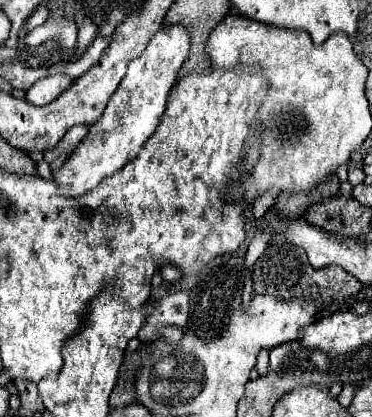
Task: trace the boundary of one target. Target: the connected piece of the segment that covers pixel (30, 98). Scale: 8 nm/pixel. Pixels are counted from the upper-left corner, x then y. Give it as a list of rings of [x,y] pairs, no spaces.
[[[50,75],[50,77],[44,77],[40,79],[38,83],[34,83],[34,87],[30,87],[26,91],[26,101],[30,105],[36,105],[36,107],[42,107],[42,105],[48,105],[52,103],[64,89],[68,89],[74,81],[70,81],[70,77],[64,77],[64,75]]]

